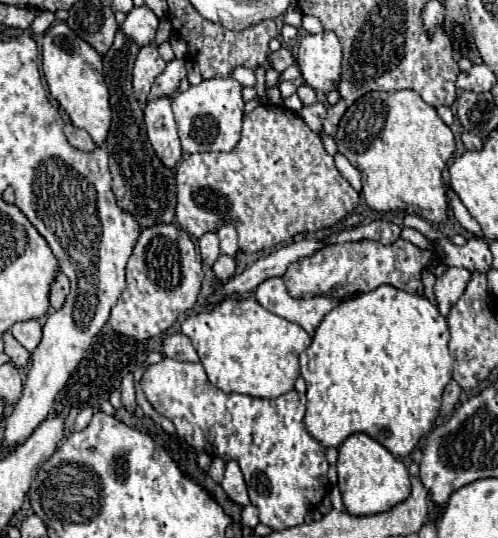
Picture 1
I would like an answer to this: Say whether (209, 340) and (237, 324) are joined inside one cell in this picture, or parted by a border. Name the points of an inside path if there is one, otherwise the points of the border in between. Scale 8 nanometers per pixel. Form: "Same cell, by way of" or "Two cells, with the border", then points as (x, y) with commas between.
Same cell, by way of (217, 339)

